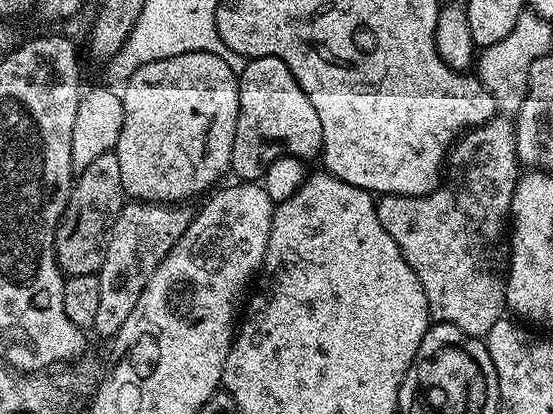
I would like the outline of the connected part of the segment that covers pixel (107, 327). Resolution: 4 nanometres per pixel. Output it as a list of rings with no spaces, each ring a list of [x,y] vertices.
[[[134,199],[128,200],[124,204],[123,210],[117,214],[115,221],[111,224],[111,231],[107,235],[103,251],[103,262],[97,274],[101,283],[101,307],[97,307],[94,336],[114,339],[117,331],[121,331],[125,319],[129,319],[129,311],[133,311],[137,299],[141,299],[141,291],[145,291],[153,271],[157,271],[161,259],[165,259],[165,255],[169,255],[169,251],[175,246],[177,239],[181,239],[181,235],[185,235],[193,216],[192,210],[189,211],[187,208],[188,206],[183,203],[156,203]]]

